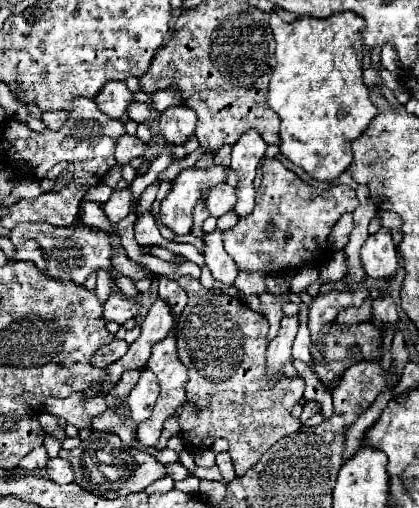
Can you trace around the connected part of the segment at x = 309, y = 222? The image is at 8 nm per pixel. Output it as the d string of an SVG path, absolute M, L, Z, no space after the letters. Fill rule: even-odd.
M266 158L262 160L262 184L256 190L256 208L248 216L240 216L238 224L230 230L222 232L224 248L234 258L240 270L246 272L292 272L298 268L316 268L318 260L328 256L330 244L328 236L338 218L346 212L354 212L358 206L356 192L338 184L328 190L320 190L312 196L312 186L300 180L294 172L290 172L280 160ZM274 222L276 232L272 238L264 234L266 224Z

